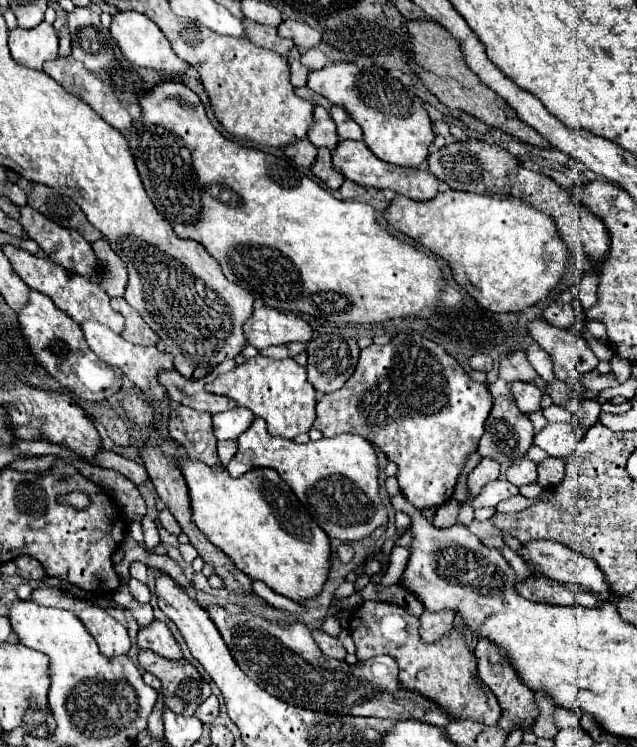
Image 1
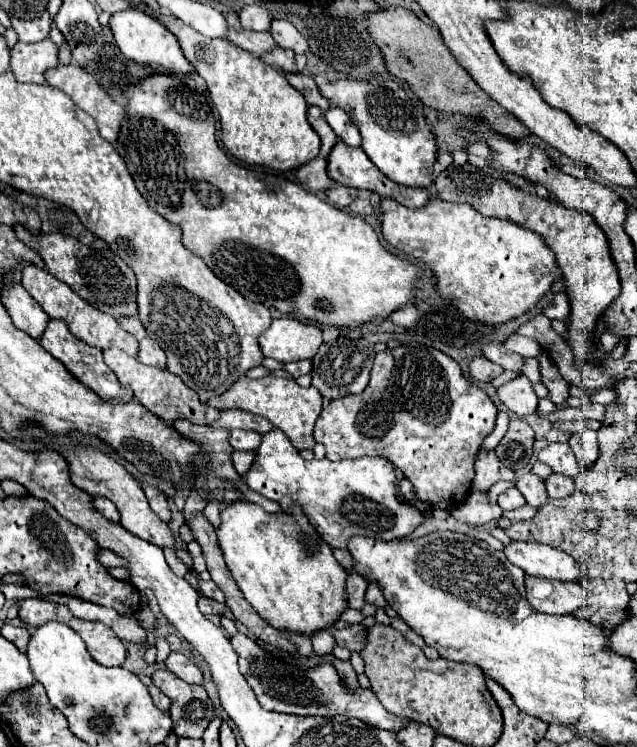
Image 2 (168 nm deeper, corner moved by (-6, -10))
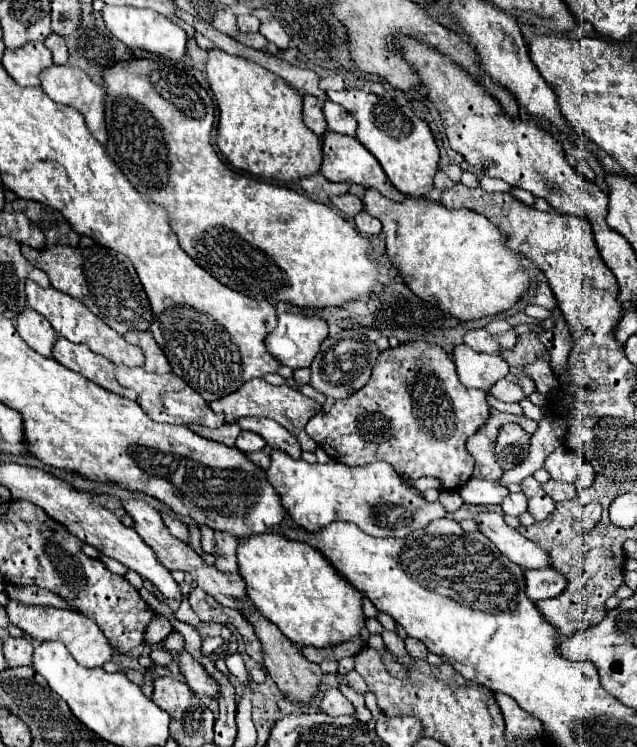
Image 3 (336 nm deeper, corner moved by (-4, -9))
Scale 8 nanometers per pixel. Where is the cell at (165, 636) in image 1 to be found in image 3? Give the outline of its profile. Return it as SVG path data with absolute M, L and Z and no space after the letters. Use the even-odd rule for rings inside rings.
M186 651L180 653L178 665L180 665L182 675L186 677L188 687L194 693L206 695L206 697L212 697L212 699L218 699L220 697L220 685L218 685L218 681L214 677L210 677L206 673L206 669L198 661L194 661Z

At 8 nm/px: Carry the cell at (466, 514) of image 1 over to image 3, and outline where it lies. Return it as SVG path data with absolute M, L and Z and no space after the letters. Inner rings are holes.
M472 329L464 335L464 343L470 345L474 351L482 351L482 353L498 353L500 345L492 339L492 335L486 329Z

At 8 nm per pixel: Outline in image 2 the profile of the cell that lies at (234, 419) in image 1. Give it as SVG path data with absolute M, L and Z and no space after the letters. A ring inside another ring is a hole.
M230 430L230 446L234 450L256 450L260 446L260 434L256 430Z

